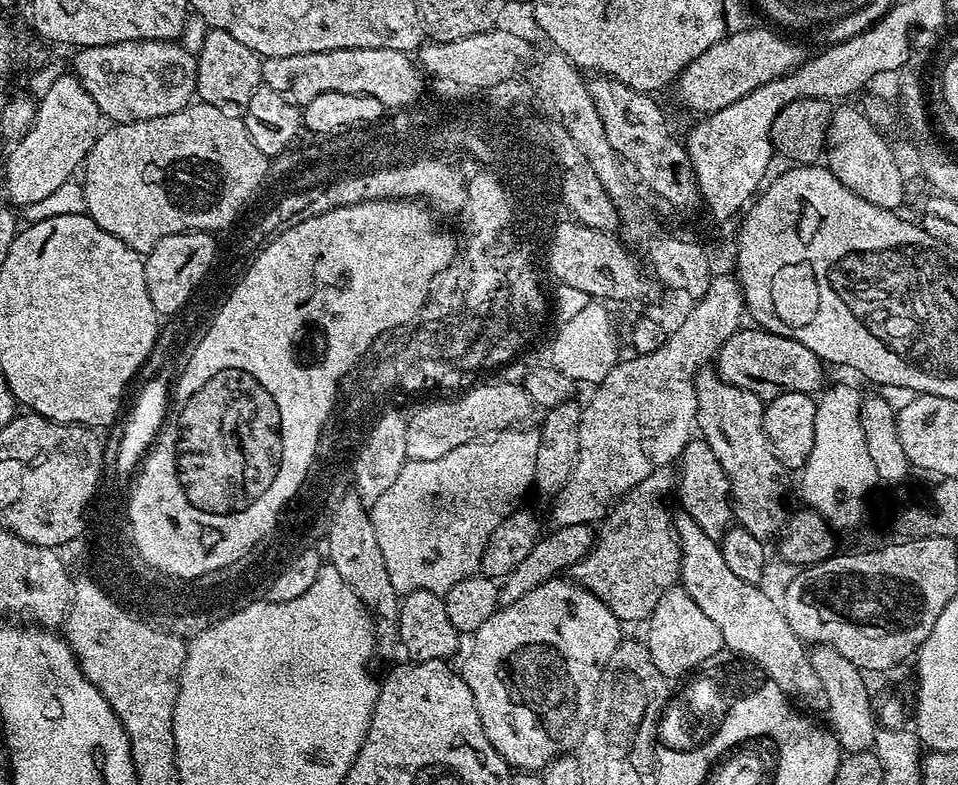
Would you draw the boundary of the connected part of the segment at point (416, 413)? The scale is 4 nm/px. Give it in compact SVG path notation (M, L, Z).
M500 380L497 384L480 384L477 388L472 388L469 392L461 391L459 394L461 396L456 396L453 400L432 400L429 404L424 404L421 408L416 408L410 415L407 417L408 425L406 426L406 454L408 455L409 461L417 460L418 462L434 462L434 458L442 458L442 454L450 454L450 450L454 450L458 446L463 444L471 444L473 440L478 440L481 438L491 437L493 434L499 434L505 430L511 429L513 426L520 426L524 419L534 411L534 405L530 394L526 394L523 383L516 382L516 384L507 384L506 381Z

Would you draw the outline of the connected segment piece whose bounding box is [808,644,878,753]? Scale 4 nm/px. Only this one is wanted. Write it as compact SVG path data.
M818 644L809 651L808 657L814 666L814 674L822 678L822 686L826 690L828 707L826 709L827 723L830 731L835 734L845 753L866 752L876 743L878 731L877 713L874 711L874 702L868 697L868 684L865 673L854 666L846 658L838 654L831 644Z

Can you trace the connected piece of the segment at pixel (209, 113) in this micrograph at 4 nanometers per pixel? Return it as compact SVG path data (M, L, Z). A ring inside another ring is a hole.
M193 102L187 108L178 110L178 114L166 114L162 118L150 118L129 124L112 124L109 129L109 132L107 130L100 132L93 148L83 160L82 173L84 172L84 177L82 177L82 183L88 207L86 215L95 224L102 226L102 230L114 234L114 238L118 238L123 244L130 246L130 250L141 254L148 253L154 245L162 242L162 238L174 235L177 228L189 226L192 228L214 228L217 225L227 224L228 220L232 219L233 212L236 212L237 205L244 200L245 196L248 196L252 188L255 188L256 182L260 180L260 175L266 174L270 161L269 157L262 154L262 150L258 150L258 146L254 146L240 116L231 116L229 112L223 112L218 106L203 102Z

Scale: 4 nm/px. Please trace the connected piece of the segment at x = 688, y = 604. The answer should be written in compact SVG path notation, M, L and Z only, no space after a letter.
M673 586L658 598L658 606L654 606L650 620L650 636L647 640L650 658L654 658L654 666L662 670L662 674L669 678L687 677L706 662L706 658L714 658L724 648L722 634L718 634L718 626L710 622L710 618L699 606L694 598L686 594L683 586Z

